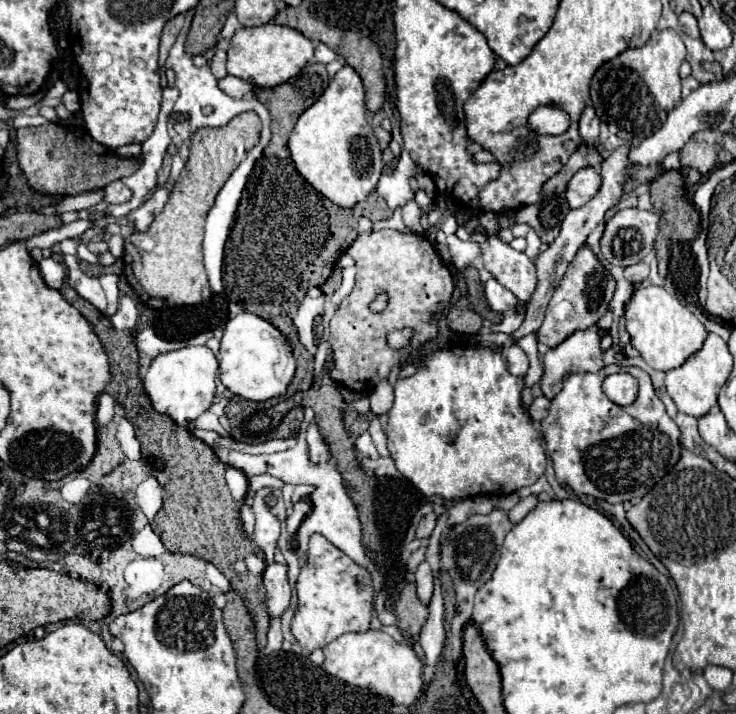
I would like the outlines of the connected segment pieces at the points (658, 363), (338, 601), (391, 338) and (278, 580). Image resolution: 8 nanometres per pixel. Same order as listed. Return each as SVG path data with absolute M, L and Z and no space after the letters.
M644 284L634 290L628 300L624 318L632 346L640 352L648 366L662 372L678 368L692 352L696 352L696 348L700 348L706 336L702 322L680 300L676 300L660 286Z
M318 534L310 540L308 562L298 576L296 592L298 608L292 618L292 634L302 648L302 656L310 656L312 650L324 648L346 632L366 632L370 628L374 606L370 572Z
M400 330L400 332L392 332L388 334L388 342L392 348L404 348L410 342L412 330Z
M272 562L266 566L264 570L264 586L266 586L266 604L268 604L268 614L280 616L288 604L290 604L290 584L288 584L288 576L286 576L288 568L284 564Z

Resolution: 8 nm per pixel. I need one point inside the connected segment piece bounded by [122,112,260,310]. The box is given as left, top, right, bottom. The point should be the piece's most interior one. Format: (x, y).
(167, 271)

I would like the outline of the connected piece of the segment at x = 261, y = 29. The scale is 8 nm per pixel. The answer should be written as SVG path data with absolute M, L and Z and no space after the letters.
M268 22L256 28L240 28L228 50L228 74L252 82L262 88L274 88L296 76L308 60L314 56L314 44L310 38L294 28Z

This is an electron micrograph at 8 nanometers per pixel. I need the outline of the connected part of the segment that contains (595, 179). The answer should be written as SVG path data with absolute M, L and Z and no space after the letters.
M582 168L578 170L568 186L566 186L566 200L570 204L570 208L580 208L584 206L600 188L600 174L596 168Z

